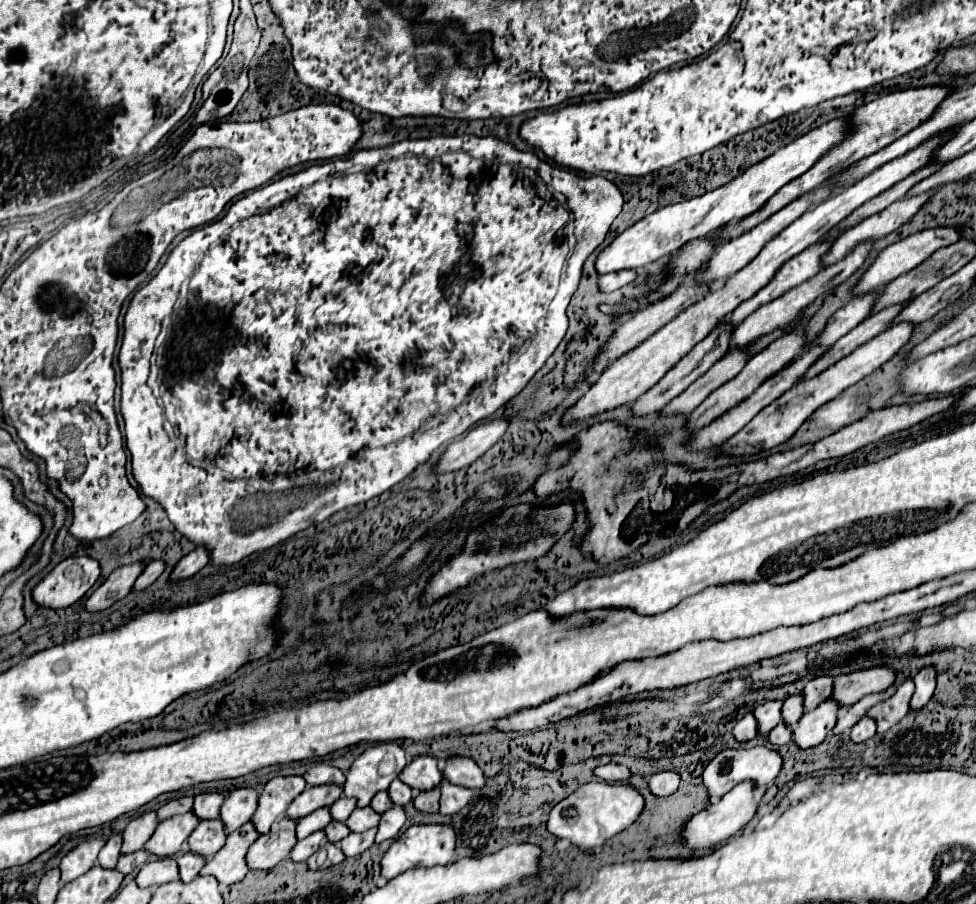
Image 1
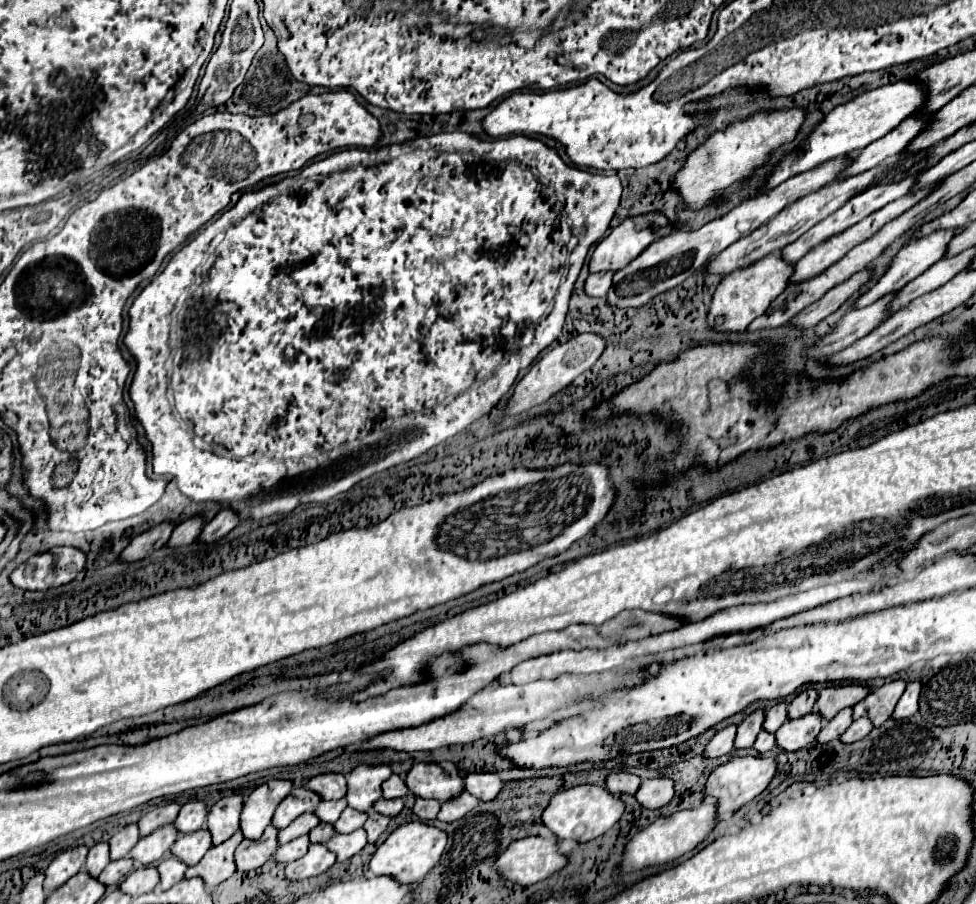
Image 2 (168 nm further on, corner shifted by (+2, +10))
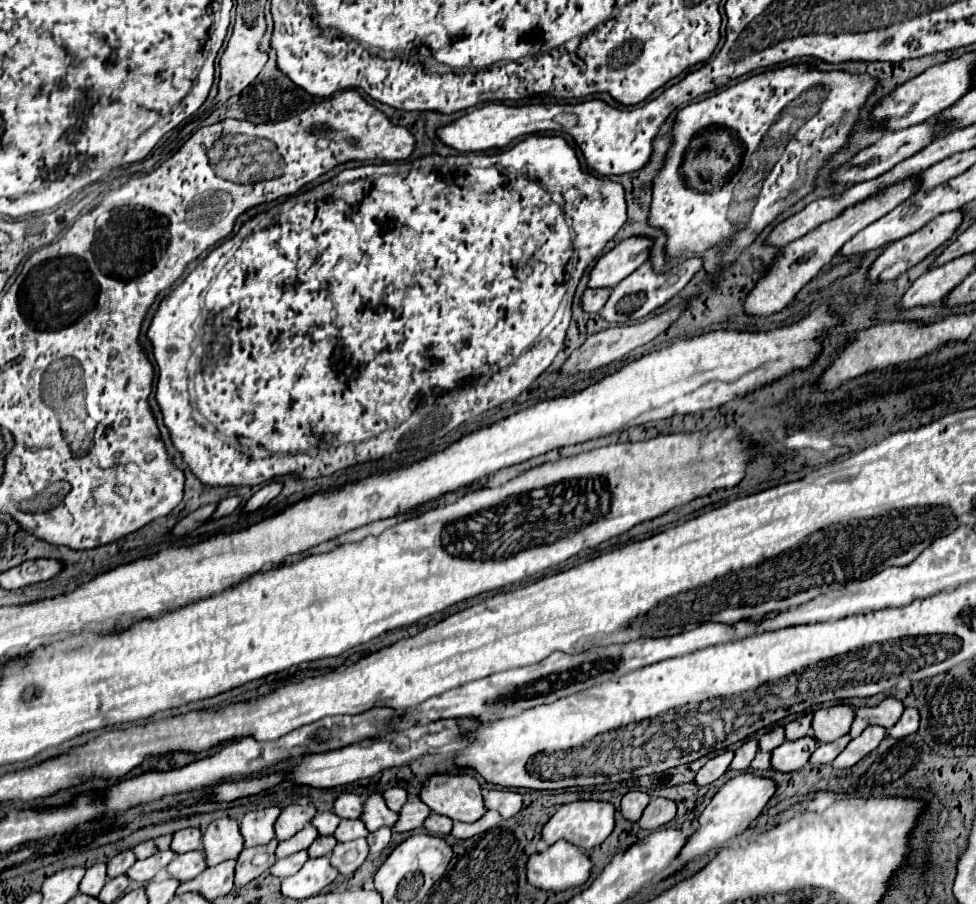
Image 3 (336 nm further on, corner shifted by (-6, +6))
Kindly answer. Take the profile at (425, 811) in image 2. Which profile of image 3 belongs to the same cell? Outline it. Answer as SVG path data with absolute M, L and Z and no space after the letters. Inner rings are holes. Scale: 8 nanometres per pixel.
M431 813L429 821L425 821L425 829L431 831L431 833L437 833L439 837L443 837L443 835L449 835L451 833L453 821L449 821L447 817L441 817L437 813Z

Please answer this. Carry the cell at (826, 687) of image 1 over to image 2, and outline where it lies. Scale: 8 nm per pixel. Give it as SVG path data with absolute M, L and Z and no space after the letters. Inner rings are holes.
M807 685L803 691L799 691L795 695L795 699L789 703L789 717L795 719L795 717L803 717L805 713L811 713L813 711L813 705L817 703L817 689Z

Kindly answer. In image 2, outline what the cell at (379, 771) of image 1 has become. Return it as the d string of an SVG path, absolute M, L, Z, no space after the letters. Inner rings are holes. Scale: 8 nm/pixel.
M359 763L349 775L347 775L347 803L349 807L357 811L369 811L373 801L381 797L381 783L389 779L391 775L391 765L381 763L381 765L369 765L369 763Z

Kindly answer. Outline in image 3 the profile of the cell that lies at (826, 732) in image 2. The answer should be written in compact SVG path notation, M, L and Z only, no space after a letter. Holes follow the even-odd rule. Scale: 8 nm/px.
M847 735L847 737L839 737L837 741L833 741L833 743L829 743L829 745L819 745L819 747L813 751L809 763L811 763L811 765L827 765L827 763L831 763L831 761L847 747L849 741L851 741L851 737Z

